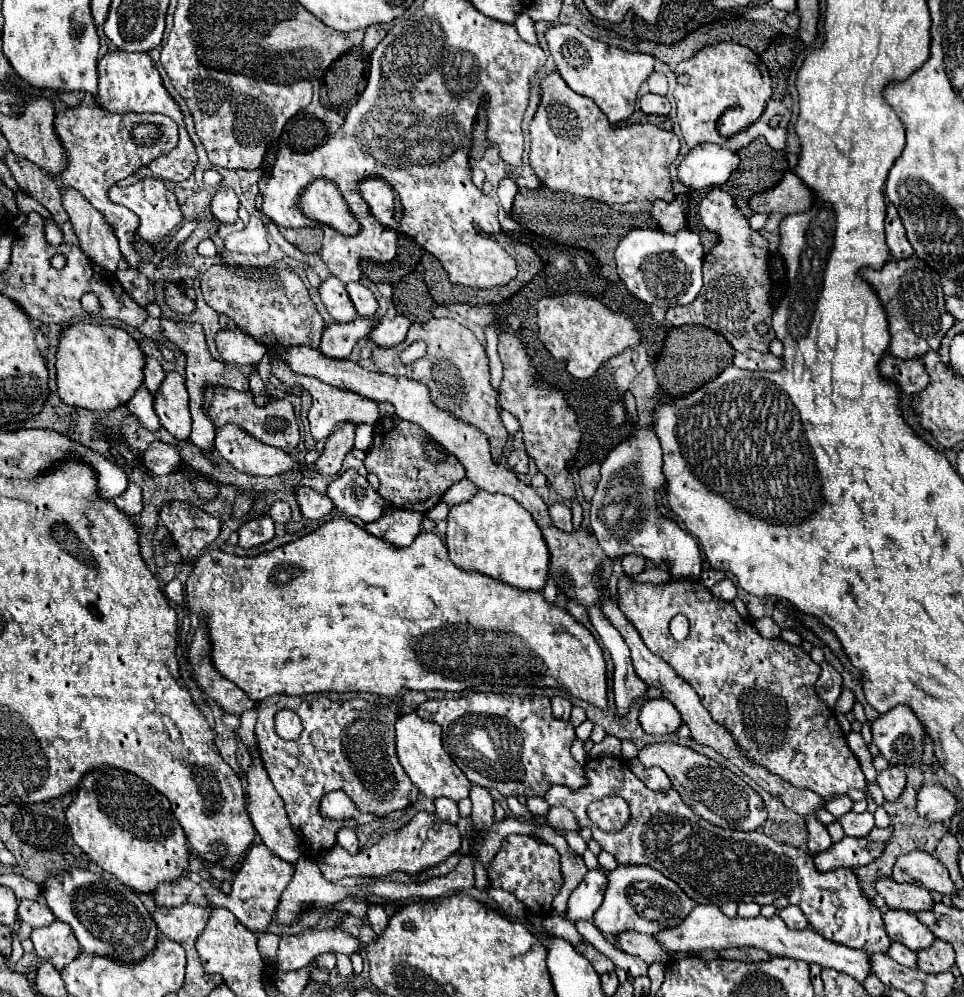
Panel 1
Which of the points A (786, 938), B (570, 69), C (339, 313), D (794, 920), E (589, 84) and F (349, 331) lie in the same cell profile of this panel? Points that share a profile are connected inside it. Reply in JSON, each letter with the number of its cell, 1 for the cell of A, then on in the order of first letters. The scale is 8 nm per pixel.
{"A":1,"B":2,"C":3,"D":4,"E":2,"F":5}

